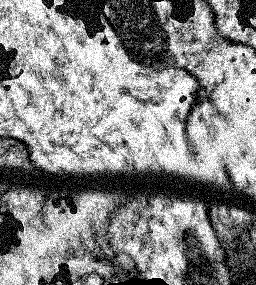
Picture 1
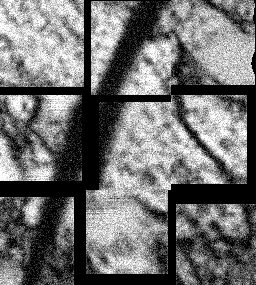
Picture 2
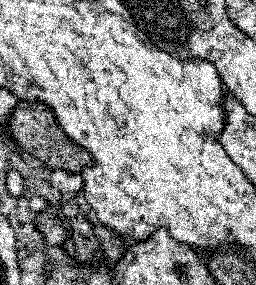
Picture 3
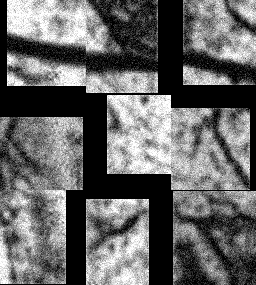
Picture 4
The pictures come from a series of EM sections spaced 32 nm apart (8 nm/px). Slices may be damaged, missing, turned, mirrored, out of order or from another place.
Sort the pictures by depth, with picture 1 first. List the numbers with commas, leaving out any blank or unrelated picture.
1, 2, 4, 3

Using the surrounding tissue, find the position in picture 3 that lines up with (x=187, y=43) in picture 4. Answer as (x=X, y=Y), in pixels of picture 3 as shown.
(x=188, y=44)

